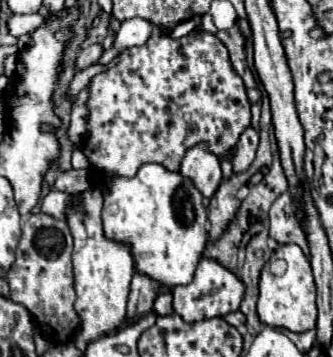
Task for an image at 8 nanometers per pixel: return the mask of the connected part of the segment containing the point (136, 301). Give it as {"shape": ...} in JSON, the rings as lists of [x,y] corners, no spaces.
{"shape":[[[135,273],[133,279],[131,279],[131,295],[129,295],[129,303],[127,303],[127,319],[137,321],[137,319],[145,317],[151,311],[153,301],[155,301],[157,295],[159,295],[157,281],[153,281],[149,275]]]}

